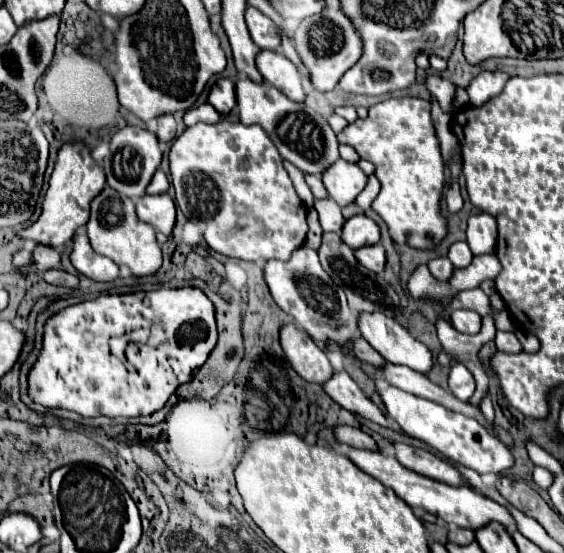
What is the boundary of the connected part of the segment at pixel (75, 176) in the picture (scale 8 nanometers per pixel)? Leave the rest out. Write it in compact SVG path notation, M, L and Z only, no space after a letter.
M83 141L65 143L57 153L57 163L55 163L53 175L49 179L49 189L47 189L47 195L43 201L43 213L37 223L23 229L19 235L23 239L33 239L35 243L43 243L43 245L59 249L65 241L69 241L75 235L77 227L87 223L89 203L95 195L99 195L103 185L105 185L103 167L97 165L95 159L91 157L87 143L83 143Z

